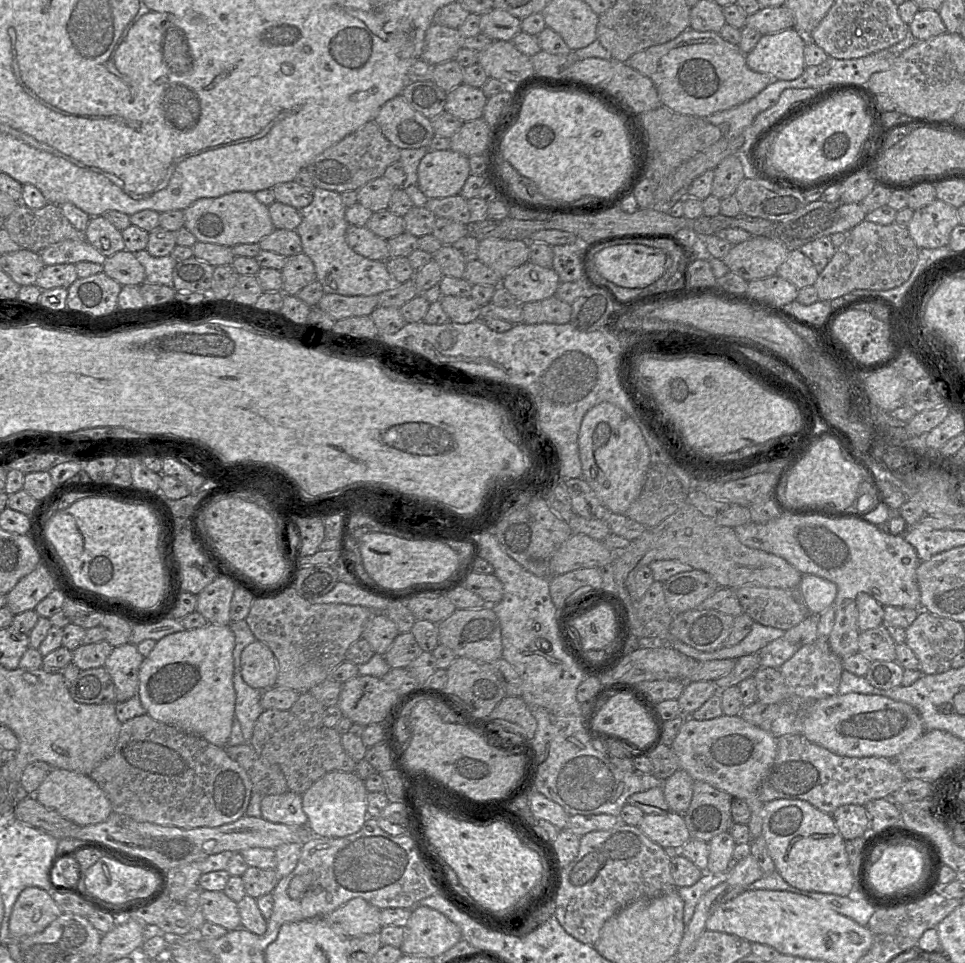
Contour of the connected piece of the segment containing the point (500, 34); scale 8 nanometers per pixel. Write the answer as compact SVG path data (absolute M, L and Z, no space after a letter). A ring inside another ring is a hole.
M493 8L479 15L481 33L492 40L511 41L516 34L522 32L521 19L505 10Z

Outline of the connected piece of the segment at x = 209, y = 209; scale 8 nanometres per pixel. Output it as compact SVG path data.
M232 192L218 198L201 198L184 210L185 227L198 242L235 247L259 243L274 230L268 207L250 192Z

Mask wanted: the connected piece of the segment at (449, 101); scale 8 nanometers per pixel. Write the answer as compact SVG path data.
M460 84L447 93L445 111L463 122L483 118L487 97L481 88Z

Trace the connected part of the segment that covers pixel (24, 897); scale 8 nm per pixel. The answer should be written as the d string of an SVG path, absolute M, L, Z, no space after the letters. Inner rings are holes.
M27 887L14 903L9 918L10 936L20 938L40 933L62 913L51 892L39 887Z

